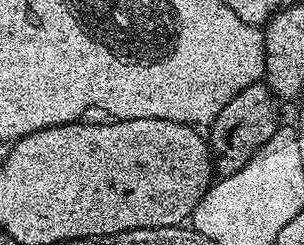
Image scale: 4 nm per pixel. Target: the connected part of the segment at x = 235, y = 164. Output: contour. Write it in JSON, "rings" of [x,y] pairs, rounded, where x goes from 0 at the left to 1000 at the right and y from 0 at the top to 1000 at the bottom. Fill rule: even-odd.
{"rings":[[[878,339],[826,343],[796,367],[796,384],[770,384],[740,441],[704,482],[691,510],[697,555],[681,559],[684,600],[704,641],[704,702],[714,722],[743,722],[793,694],[819,661],[855,600],[885,580],[911,522],[924,518],[921,457],[908,445],[914,396],[898,384]]]}

